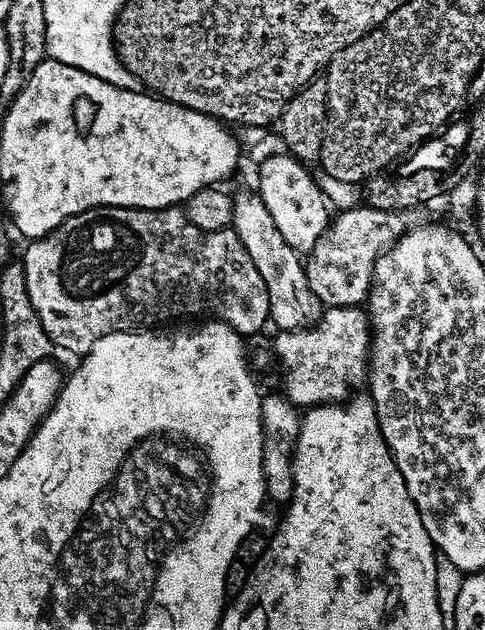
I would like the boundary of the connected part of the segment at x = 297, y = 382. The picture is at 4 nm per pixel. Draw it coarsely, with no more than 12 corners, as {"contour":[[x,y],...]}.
{"contour":[[361,306],[326,307],[278,331],[284,394],[309,409],[367,382],[372,328]]}

